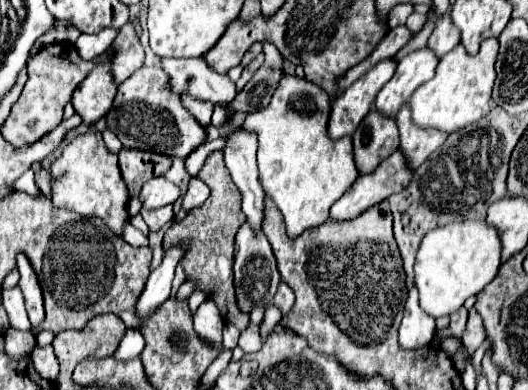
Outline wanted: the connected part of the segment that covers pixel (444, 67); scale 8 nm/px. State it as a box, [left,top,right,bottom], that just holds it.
[410,38,498,134]

